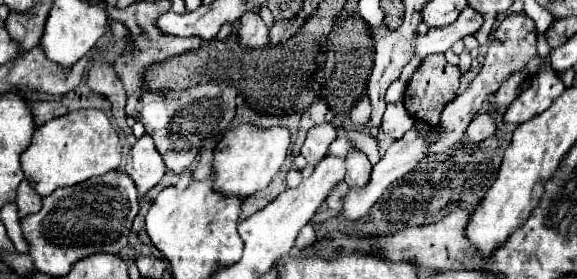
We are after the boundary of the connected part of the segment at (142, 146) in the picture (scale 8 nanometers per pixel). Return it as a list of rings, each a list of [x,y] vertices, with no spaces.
[[[142,135],[138,139],[138,143],[130,149],[128,163],[126,163],[126,173],[134,179],[140,195],[148,193],[164,177],[166,167],[164,167],[164,161],[162,161],[160,153],[156,151],[150,135]]]

